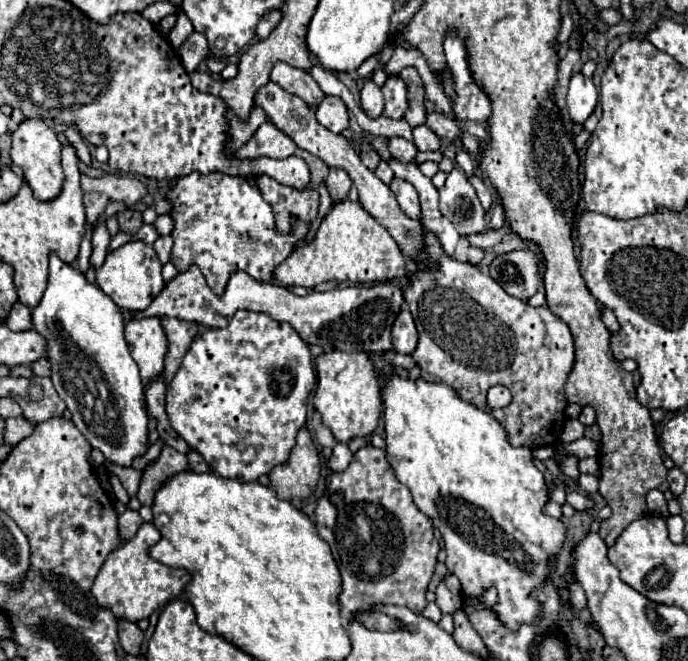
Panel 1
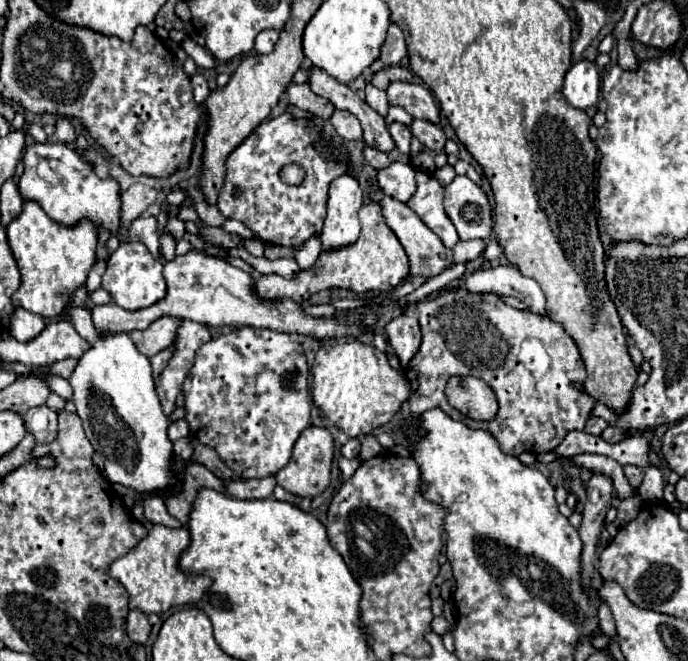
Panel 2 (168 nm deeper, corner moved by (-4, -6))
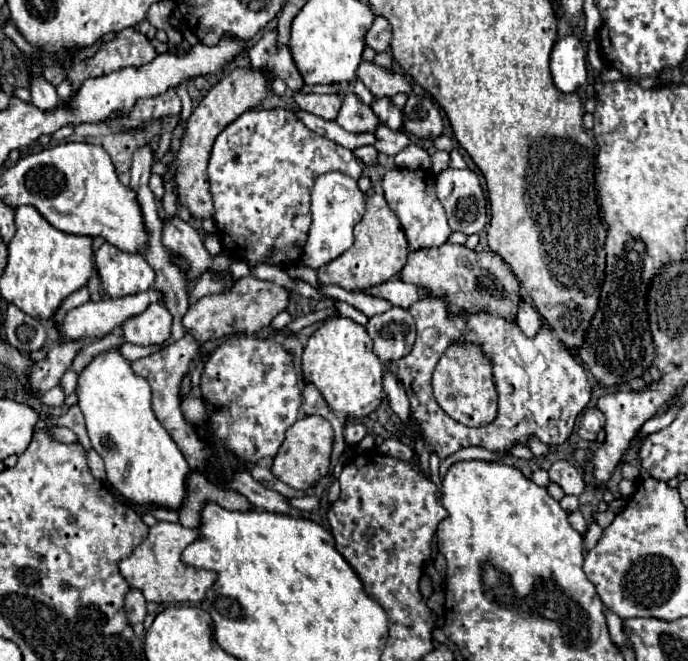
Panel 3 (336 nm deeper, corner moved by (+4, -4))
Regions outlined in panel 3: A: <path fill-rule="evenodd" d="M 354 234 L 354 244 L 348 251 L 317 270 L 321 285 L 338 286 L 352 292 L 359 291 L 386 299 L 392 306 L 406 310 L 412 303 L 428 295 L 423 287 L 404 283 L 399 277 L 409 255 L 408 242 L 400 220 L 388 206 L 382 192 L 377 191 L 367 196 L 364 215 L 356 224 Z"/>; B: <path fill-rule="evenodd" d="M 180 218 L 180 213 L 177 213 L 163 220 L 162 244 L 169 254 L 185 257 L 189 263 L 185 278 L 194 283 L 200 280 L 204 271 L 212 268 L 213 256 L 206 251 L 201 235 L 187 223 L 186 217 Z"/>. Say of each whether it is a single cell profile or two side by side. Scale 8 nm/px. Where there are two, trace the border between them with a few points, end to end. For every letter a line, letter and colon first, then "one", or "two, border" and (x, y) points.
A: two, border (398, 277), (395, 276), (378, 284), (372, 284), (360, 291)
B: one

